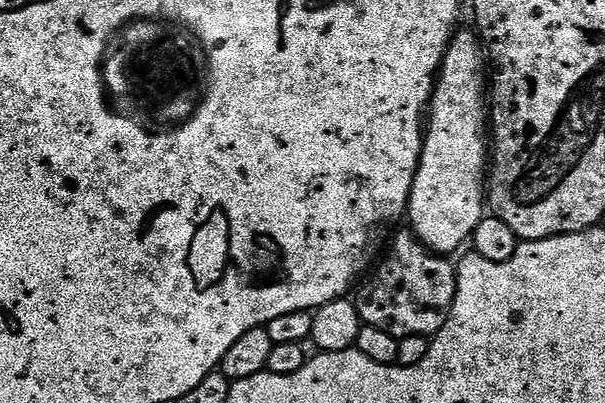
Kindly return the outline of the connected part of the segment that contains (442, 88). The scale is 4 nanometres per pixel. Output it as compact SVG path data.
M457 29L452 35L446 56L436 75L430 109L426 114L424 147L420 153L418 172L408 201L407 225L418 241L434 254L452 256L460 245L471 239L474 228L486 217L486 167L490 162L490 146L486 135L490 130L490 106L486 101L486 50L471 29Z

